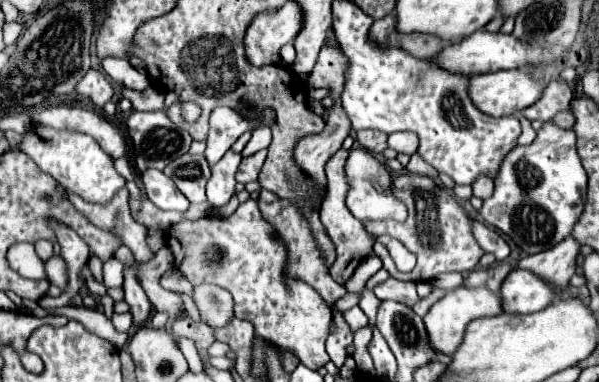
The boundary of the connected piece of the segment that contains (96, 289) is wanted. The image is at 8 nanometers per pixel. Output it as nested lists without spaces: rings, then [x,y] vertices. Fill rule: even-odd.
[[[85,269],[85,271],[83,271],[83,277],[87,279],[87,289],[89,289],[89,293],[91,293],[91,295],[95,295],[95,297],[105,295],[105,285],[97,283],[97,281],[93,279],[93,275],[91,275],[91,271],[89,271],[89,269]]]

